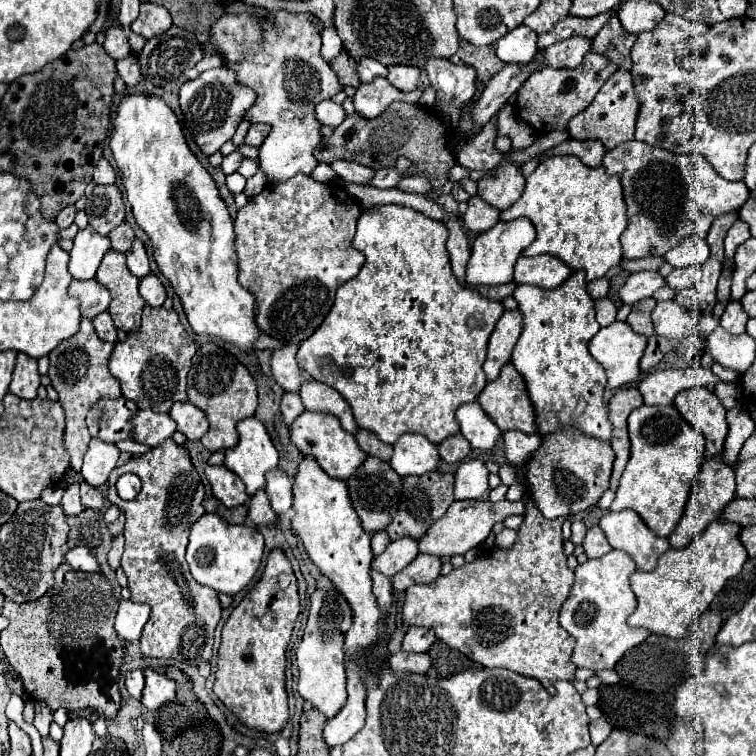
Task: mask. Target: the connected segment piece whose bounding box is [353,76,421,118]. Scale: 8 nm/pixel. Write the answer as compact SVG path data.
M377 76L371 82L361 84L357 88L357 94L353 96L353 104L355 104L357 114L361 114L363 118L375 118L393 100L417 102L419 98L421 98L421 90L413 90L413 92L407 94L407 92L401 92L395 86L391 86L387 82L387 78Z

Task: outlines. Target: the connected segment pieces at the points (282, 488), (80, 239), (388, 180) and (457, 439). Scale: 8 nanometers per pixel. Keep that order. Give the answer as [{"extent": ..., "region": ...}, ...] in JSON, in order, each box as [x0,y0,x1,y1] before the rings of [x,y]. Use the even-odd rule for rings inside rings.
[{"extent":[265,468,293,514],"region":[[[279,468],[275,470],[269,470],[265,474],[267,478],[267,484],[265,484],[265,490],[267,490],[267,496],[271,500],[271,506],[277,514],[283,514],[291,508],[293,504],[293,480]]]},{"extent":[69,226,109,280],"region":[[[91,226],[79,230],[73,238],[73,250],[69,254],[71,276],[77,280],[91,280],[109,248],[109,238],[97,234]]]},{"extent":[369,158,409,188],"region":[[[399,158],[395,168],[379,168],[379,170],[375,170],[369,184],[375,186],[375,188],[395,188],[397,182],[407,174],[407,170],[409,170],[409,162],[405,162],[405,158]]]},{"extent":[437,434,471,462],"region":[[[453,434],[453,436],[445,438],[437,446],[437,450],[439,450],[439,454],[441,454],[441,458],[445,462],[461,462],[461,460],[465,460],[469,456],[471,446],[469,446],[469,442],[461,434]]]}]

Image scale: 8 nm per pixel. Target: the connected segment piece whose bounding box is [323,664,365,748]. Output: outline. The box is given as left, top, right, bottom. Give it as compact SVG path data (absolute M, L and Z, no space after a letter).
M347 664L347 702L337 716L327 720L323 738L329 748L349 742L365 724L365 684L359 676L357 664Z

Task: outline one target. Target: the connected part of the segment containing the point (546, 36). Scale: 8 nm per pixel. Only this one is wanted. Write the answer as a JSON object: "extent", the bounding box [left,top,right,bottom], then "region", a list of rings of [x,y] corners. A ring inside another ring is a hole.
{"extent":[537,14,609,48],"region":[[[607,14],[595,16],[595,18],[575,18],[575,16],[565,16],[561,22],[557,22],[553,26],[553,30],[543,32],[537,36],[537,46],[539,48],[549,48],[555,42],[561,42],[565,38],[573,38],[573,36],[589,36],[595,38],[597,30],[601,30],[601,26],[605,26],[605,20],[609,18]]]}

